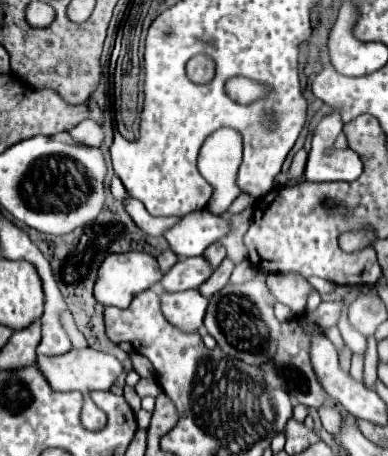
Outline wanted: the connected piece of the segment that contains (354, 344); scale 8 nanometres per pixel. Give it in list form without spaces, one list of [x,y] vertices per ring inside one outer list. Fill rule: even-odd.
[[[344,315],[338,323],[338,329],[346,341],[346,345],[350,347],[350,351],[354,355],[364,355],[366,353],[366,339],[362,339],[362,335],[358,335],[358,331],[354,331],[350,325],[348,325],[348,317]]]

